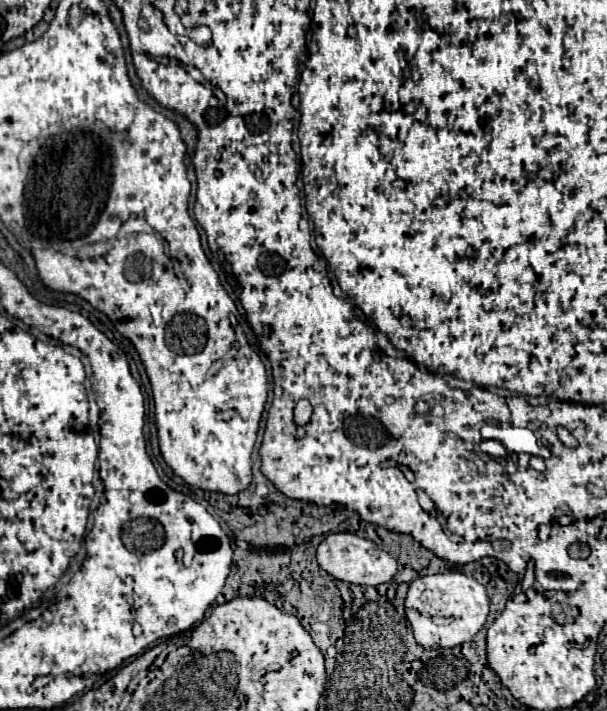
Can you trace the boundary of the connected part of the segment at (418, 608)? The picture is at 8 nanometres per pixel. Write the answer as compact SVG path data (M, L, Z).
M452 571L452 591L450 583L434 583L434 577L420 577L410 583L406 597L406 619L412 625L414 639L422 647L454 647L472 639L486 623L488 617L488 595L482 585L464 575L462 571Z

